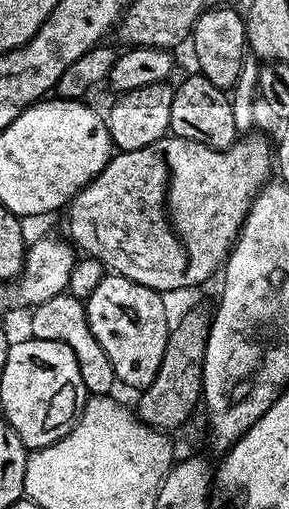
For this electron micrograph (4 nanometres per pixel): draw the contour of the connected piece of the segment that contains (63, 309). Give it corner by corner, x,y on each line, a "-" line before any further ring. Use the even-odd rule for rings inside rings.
68,292
56,295
44,303
33,306
30,313
29,336
45,341
59,341
68,347
72,347
72,355
76,355
76,363
80,367
80,379
84,379
84,387
87,394
113,394
116,388
116,380
113,365
104,347
96,341
85,317
85,304

